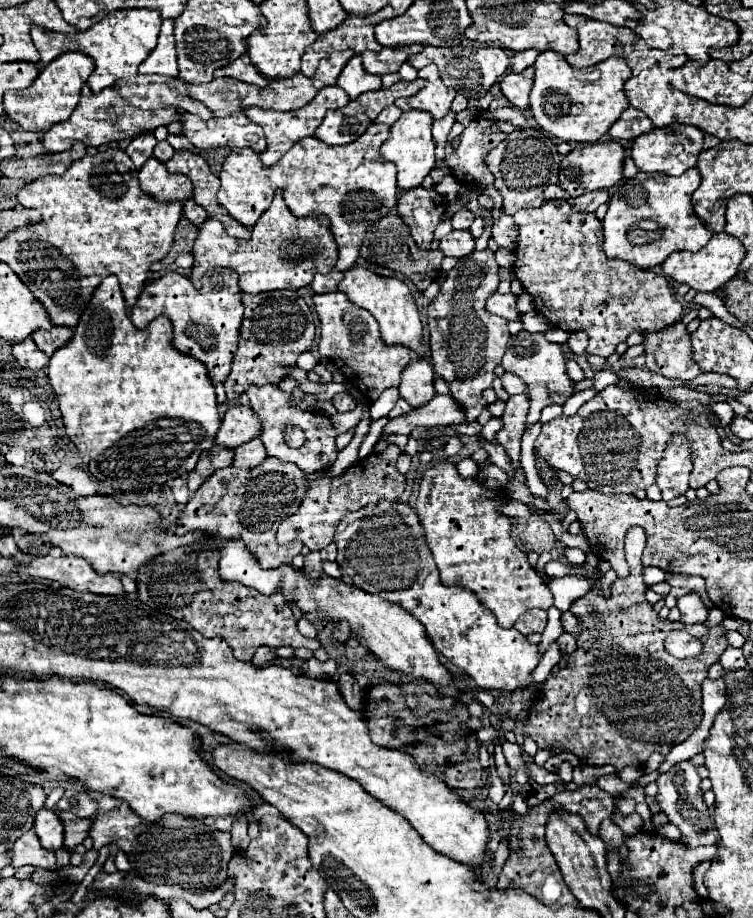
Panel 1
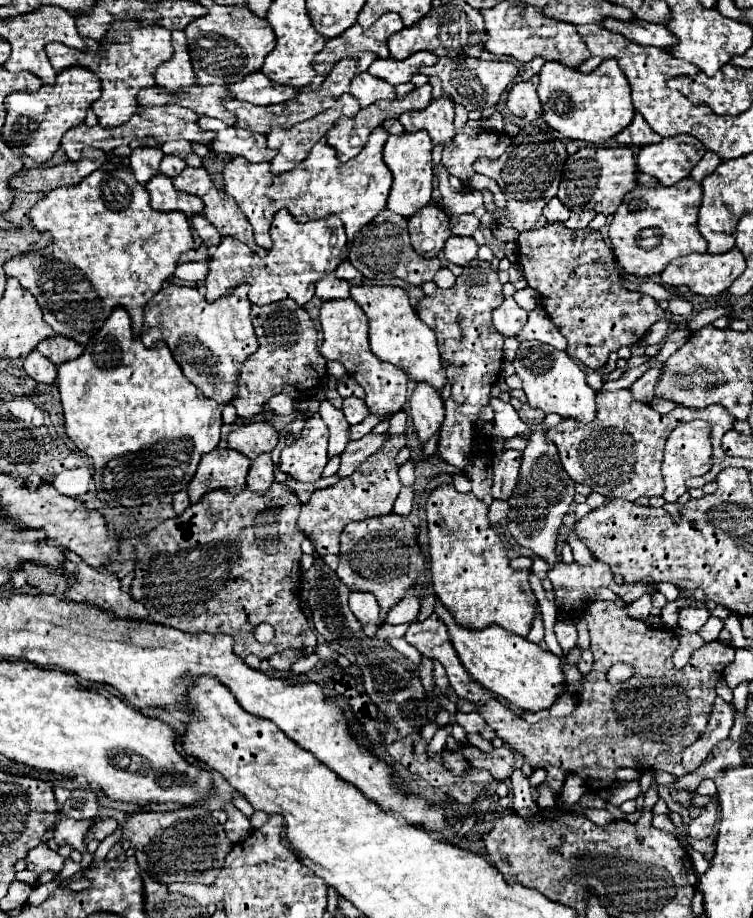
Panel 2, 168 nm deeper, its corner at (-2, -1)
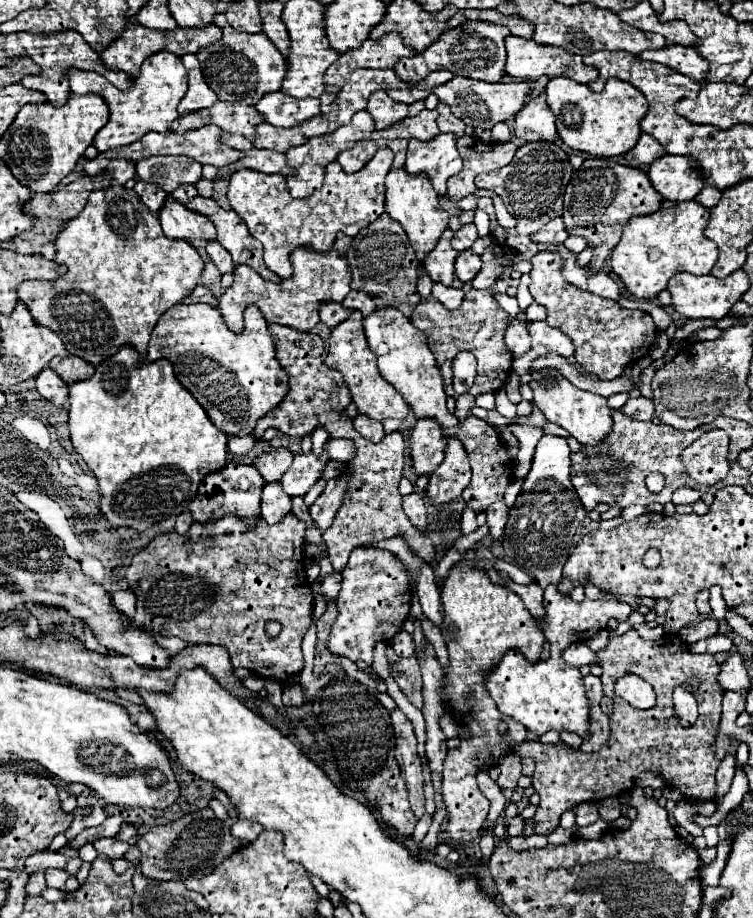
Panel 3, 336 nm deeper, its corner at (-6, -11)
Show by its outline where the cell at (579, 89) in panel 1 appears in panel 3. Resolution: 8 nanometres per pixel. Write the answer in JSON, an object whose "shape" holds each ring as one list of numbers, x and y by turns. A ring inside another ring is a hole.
{"shape":[[553,77,545,89,547,105,557,119,557,133,565,145,575,151,585,151,593,157,623,155,637,145,641,135,639,121,647,113,645,95,631,83,617,77,607,79,605,89,595,93,569,77]]}

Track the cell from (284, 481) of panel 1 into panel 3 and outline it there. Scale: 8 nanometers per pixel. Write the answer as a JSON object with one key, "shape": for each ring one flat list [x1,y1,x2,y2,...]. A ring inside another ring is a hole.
{"shape":[[287,513,285,519,275,525,269,525,259,517,255,529,247,527,247,521,241,517,225,515,217,521,193,523,187,535,173,531,155,537,127,567,125,579,137,595,133,623,147,625,163,637,179,637,191,645,223,645,229,649,235,669,247,667,259,677,287,681,303,669,301,639,309,629,313,615,313,593,303,563,305,531,305,521,297,519,293,513],[267,621,277,621,281,625,281,633,275,639,271,639,265,631]]}

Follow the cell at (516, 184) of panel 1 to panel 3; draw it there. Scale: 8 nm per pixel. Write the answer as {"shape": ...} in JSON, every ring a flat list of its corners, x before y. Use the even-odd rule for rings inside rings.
{"shape":[[557,141,525,143,523,147,517,149,513,161,505,169,497,169,493,173,481,173,475,179,475,185,481,189,495,191,503,199,507,211,517,221,517,225,509,231,495,229,493,237,501,245,513,247,525,257,531,257,537,251,549,249,551,245,533,243,531,235,537,233,549,219,559,217,563,213,563,193,571,179,571,173,573,173,573,165,569,163,569,155,559,147]]}

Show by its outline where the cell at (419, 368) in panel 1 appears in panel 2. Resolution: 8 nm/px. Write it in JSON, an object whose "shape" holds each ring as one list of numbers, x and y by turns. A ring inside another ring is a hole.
{"shape":[[417,383,409,399,409,405,411,405,415,433,421,445,425,445,441,429,441,423,445,417,443,399,441,395,435,393,433,387,429,387,429,383]]}

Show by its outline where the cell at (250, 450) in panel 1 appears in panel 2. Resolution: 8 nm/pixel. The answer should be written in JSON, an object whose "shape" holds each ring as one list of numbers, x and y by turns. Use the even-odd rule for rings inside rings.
{"shape":[[265,453,253,461,249,475,247,475,247,487,253,489,255,493,267,493,273,481,275,481,273,461,271,461,271,455]]}

